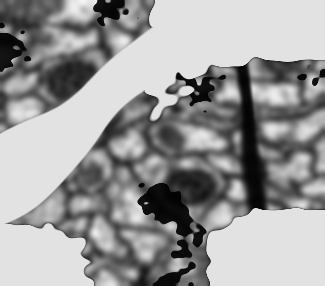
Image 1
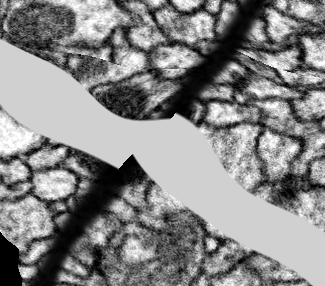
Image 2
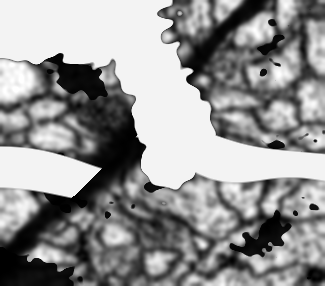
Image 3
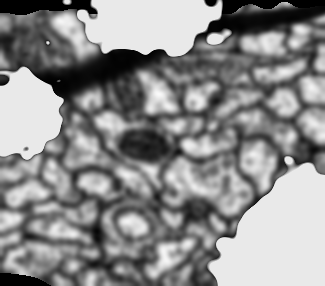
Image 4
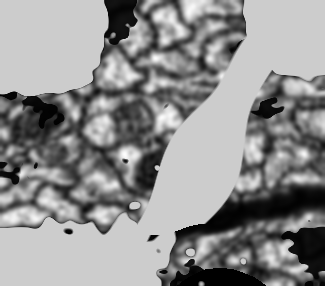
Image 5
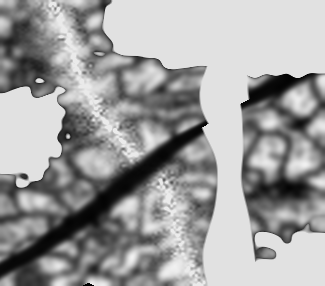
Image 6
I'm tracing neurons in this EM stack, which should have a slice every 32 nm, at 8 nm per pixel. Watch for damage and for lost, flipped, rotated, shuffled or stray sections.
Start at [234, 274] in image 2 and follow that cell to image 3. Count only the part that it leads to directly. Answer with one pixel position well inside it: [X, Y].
[232, 285]

